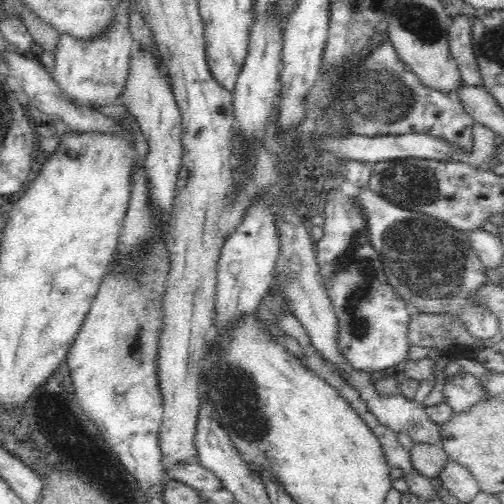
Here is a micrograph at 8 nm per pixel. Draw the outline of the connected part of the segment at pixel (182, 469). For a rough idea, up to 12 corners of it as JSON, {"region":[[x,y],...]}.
{"region":[[199,462],[176,463],[167,479],[191,486],[202,497],[222,482]]}

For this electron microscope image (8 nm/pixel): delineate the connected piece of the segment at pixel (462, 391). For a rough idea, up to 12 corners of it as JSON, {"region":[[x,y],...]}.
{"region":[[464,370],[445,378],[446,403],[456,414],[495,398]]}

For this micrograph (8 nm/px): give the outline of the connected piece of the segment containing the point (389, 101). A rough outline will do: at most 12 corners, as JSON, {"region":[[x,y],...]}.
{"region":[[381,40],[333,76],[342,124],[472,150],[457,94],[427,88]]}

